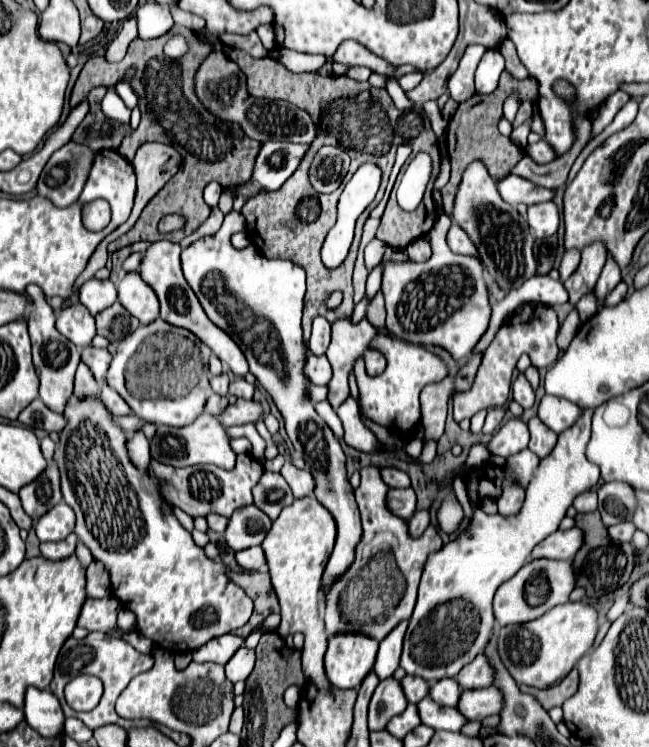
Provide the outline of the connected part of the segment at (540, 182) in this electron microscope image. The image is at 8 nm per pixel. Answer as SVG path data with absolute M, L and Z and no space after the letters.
M584 140L584 142L576 142L570 152L562 154L560 158L556 158L554 162L544 164L544 166L536 164L532 158L524 156L524 158L512 168L512 172L514 172L516 176L522 176L522 178L534 182L536 186L544 186L544 188L548 188L548 190L554 190L554 188L566 184L568 172L570 172L570 168L572 168L572 164L574 164L578 152L580 152L584 146L586 146L586 140Z

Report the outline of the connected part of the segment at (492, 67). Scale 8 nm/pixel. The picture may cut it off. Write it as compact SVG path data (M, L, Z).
M486 50L486 54L482 56L478 68L476 68L476 78L474 78L474 84L476 84L476 92L478 94L490 94L496 90L498 86L498 78L500 78L500 72L504 70L504 58L498 50Z

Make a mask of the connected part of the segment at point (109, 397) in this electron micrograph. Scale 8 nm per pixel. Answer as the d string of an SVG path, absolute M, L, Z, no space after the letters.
M106 382L100 388L100 402L114 414L114 416L124 416L130 414L130 406L120 398L120 394L116 390L112 390Z

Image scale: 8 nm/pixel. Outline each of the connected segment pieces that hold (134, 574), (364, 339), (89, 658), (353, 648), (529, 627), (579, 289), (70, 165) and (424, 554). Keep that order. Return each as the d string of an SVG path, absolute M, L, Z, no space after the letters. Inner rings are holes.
M88 398L88 400L78 400L78 402L70 400L68 406L66 406L66 410L64 410L64 416L68 418L68 426L60 432L60 444L58 444L56 452L54 452L54 460L56 460L58 468L60 468L64 502L66 502L66 504L74 510L74 514L76 514L76 528L74 528L74 532L76 532L76 536L90 548L92 556L98 558L98 560L106 566L106 570L110 572L110 582L112 582L112 592L114 592L114 596L122 602L122 606L126 606L128 610L132 610L132 612L136 614L136 618L138 618L136 630L138 630L142 636L150 638L156 646L168 650L168 652L190 652L190 650L194 652L196 648L200 648L200 646L206 644L208 640L218 638L218 636L228 634L228 632L234 632L236 628L242 628L242 626L248 622L250 614L252 614L252 600L246 596L246 592L244 592L240 586L236 586L232 580L228 580L228 576L224 574L224 568L222 568L220 562L212 562L210 558L206 558L204 550L194 544L190 532L184 530L184 528L180 526L180 522L174 518L172 506L162 498L158 480L152 478L150 474L142 474L138 468L134 468L134 464L128 460L128 452L126 452L126 434L124 434L122 428L116 426L116 422L112 420L112 414L110 414L98 400Z
M350 318L336 320L336 322L332 324L332 342L330 342L328 350L326 350L326 358L328 358L330 366L332 366L332 378L330 378L330 382L328 382L328 402L330 402L330 406L332 406L334 410L336 410L336 408L346 400L346 396L350 394L350 388L348 388L348 374L350 374L352 364L354 364L354 360L356 360L358 356L364 358L364 362L366 362L366 374L368 374L368 376L378 376L378 374L384 370L386 358L384 358L380 352L370 350L370 346L368 346L370 340L372 340L378 332L386 332L386 330L372 328L372 324L370 324L366 318L360 320L358 324L352 324Z
M90 632L84 640L76 640L76 638L68 638L60 650L60 656L58 656L58 662L56 662L56 670L54 670L54 678L50 682L50 690L52 694L56 694L56 698L60 700L62 704L62 710L64 710L64 716L70 718L80 718L90 730L96 730L98 724L120 724L122 728L132 728L132 726L140 726L140 724L132 724L130 720L122 720L116 710L114 710L114 704L116 704L116 698L120 696L120 692L128 686L128 682L138 676L140 672L146 672L150 670L154 664L152 656L150 654L140 654L136 648L132 648L130 644L126 644L124 640L118 640L118 638L110 638L102 632ZM78 674L94 674L98 676L102 682L104 682L104 694L102 694L102 700L100 704L90 710L90 712L76 712L72 710L66 700L64 700L64 686Z
M338 632L328 636L324 656L326 678L338 688L358 688L374 668L378 642L358 632Z
M582 602L554 606L544 616L526 624L502 626L498 632L498 654L506 670L518 684L550 688L574 668L574 664L592 648L598 632L598 612Z
M596 242L596 244L588 244L586 248L582 248L582 260L580 266L576 268L576 272L564 282L568 294L570 294L570 304L576 306L576 302L590 292L596 286L596 280L602 272L602 266L606 262L606 244Z
M76 142L64 144L44 166L36 184L36 194L52 200L52 204L58 208L74 204L86 184L92 158L94 152L90 148Z
M367 466L360 469L360 476L362 476L362 482L360 486L354 490L354 496L356 496L356 502L358 502L358 508L360 508L360 514L362 514L362 528L364 528L364 538L362 542L358 544L356 548L356 560L358 562L366 562L374 556L374 552L378 552L382 548L382 544L388 544L394 552L394 558L396 558L396 564L398 564L398 570L404 574L404 580L406 580L406 590L404 590L404 596L402 600L398 602L398 610L400 612L410 612L416 604L416 590L418 590L418 582L420 582L420 576L422 576L422 568L424 568L424 562L428 558L428 554L436 552L442 548L442 538L436 530L436 526L428 526L426 532L420 536L420 538L412 538L408 534L408 526L406 526L406 520L394 516L388 508L386 508L386 492L388 492L388 486L382 482L380 478L380 472L378 467ZM376 536L382 536L382 544L376 544Z

